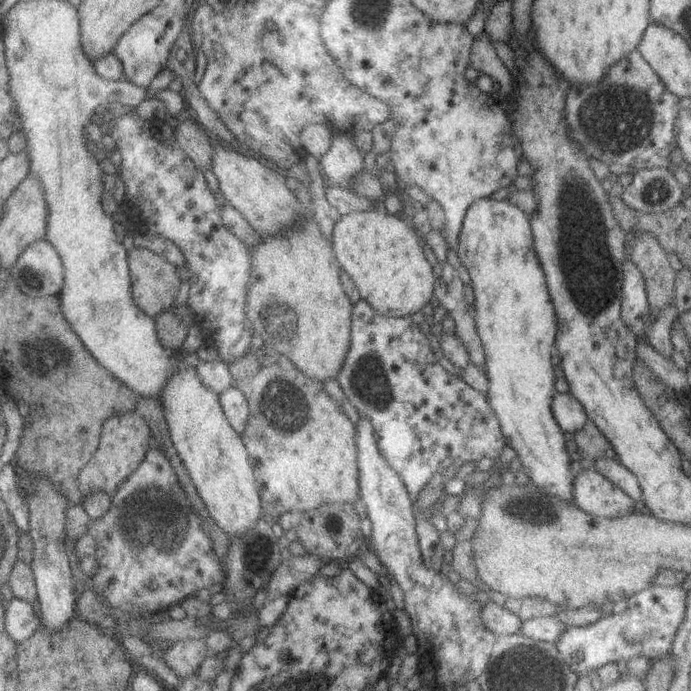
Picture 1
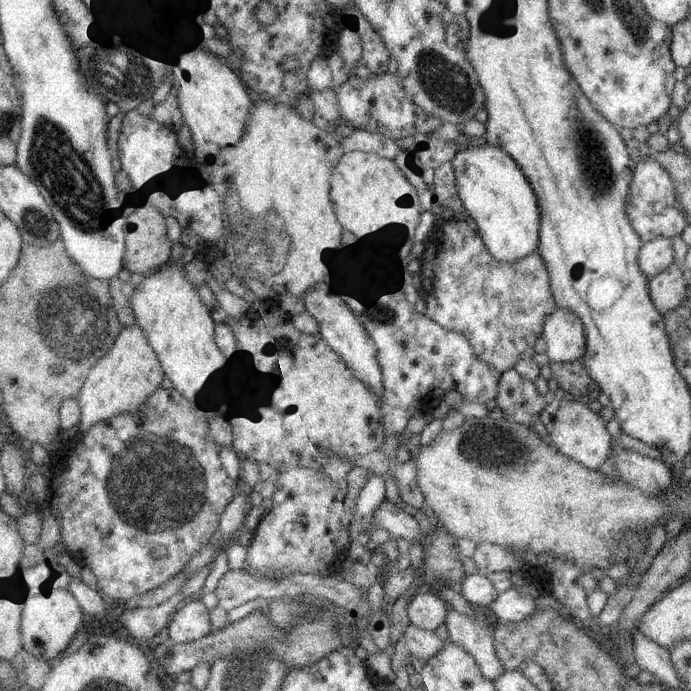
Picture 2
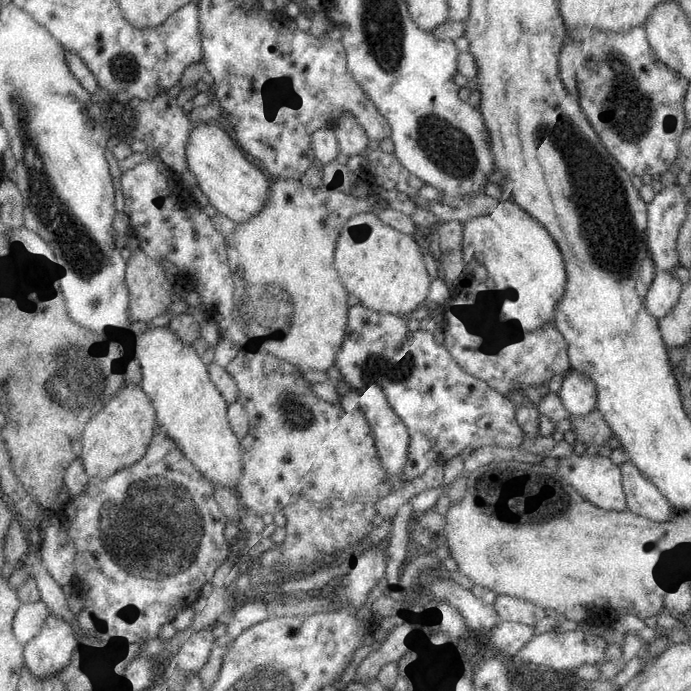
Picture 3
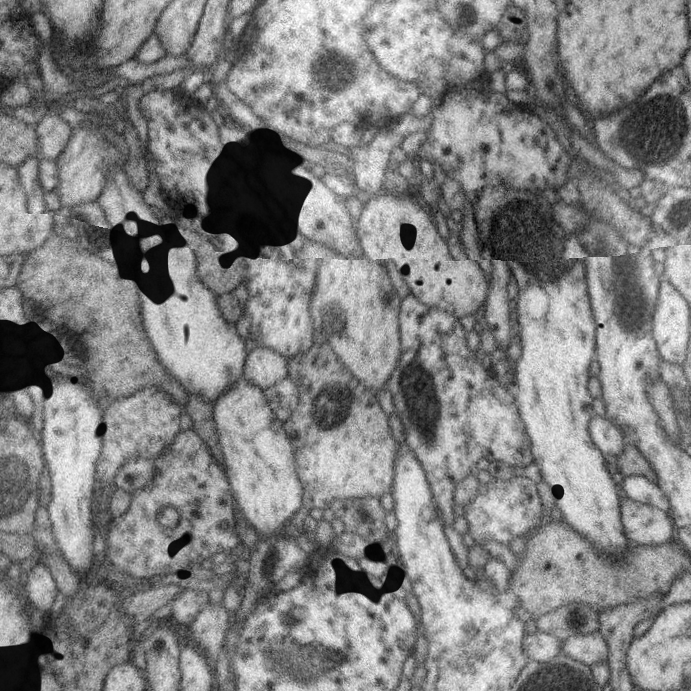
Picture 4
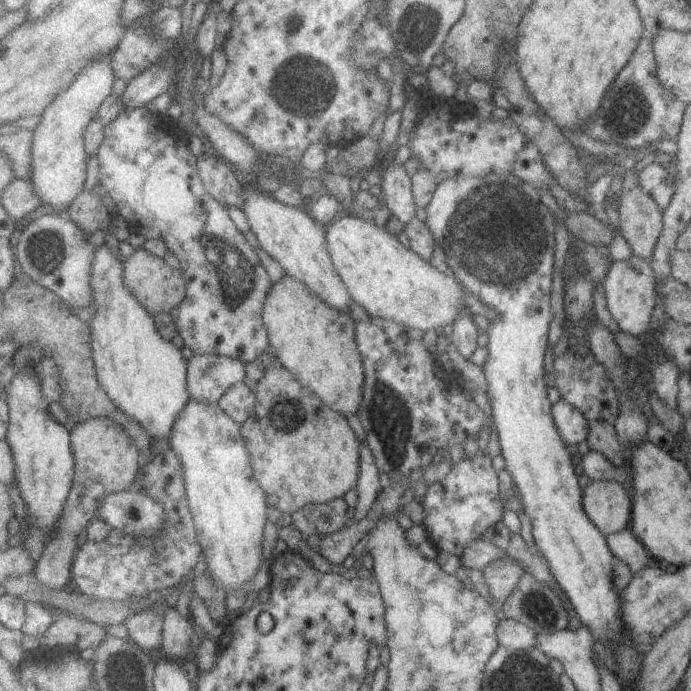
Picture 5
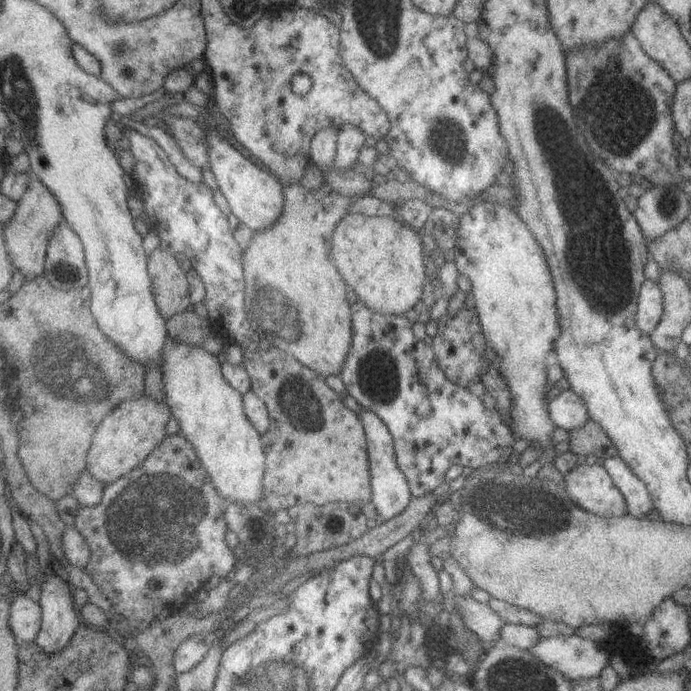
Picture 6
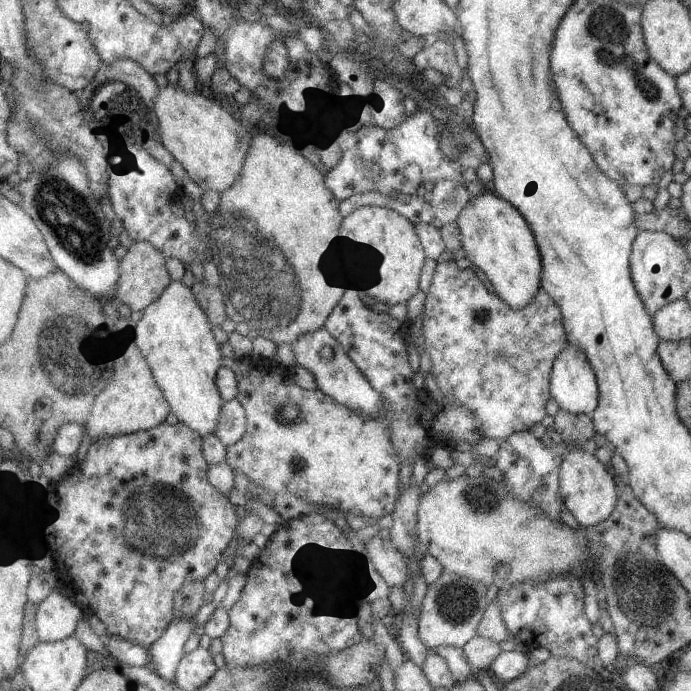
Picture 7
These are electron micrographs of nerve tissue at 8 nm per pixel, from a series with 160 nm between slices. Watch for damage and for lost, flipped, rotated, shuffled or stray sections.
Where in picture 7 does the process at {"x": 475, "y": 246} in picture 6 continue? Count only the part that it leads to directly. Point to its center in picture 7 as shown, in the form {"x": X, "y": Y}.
{"x": 497, "y": 240}

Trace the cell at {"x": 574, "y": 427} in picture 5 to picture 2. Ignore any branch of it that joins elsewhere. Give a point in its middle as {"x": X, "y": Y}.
{"x": 563, "y": 333}

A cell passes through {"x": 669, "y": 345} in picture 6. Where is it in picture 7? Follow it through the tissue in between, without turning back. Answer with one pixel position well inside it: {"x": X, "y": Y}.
{"x": 679, "y": 358}

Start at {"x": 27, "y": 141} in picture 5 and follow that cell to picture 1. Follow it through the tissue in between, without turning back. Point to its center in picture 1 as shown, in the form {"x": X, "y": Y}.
{"x": 13, "y": 171}

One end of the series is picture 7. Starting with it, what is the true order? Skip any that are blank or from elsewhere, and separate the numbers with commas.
7, 2, 3, 6, 1, 4, 5

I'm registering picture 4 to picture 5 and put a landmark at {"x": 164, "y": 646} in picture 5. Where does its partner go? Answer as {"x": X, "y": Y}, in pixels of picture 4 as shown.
{"x": 192, "y": 612}

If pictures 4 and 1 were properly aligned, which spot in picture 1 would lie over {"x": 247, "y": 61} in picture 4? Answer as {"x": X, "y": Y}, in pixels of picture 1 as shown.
{"x": 211, "y": 67}

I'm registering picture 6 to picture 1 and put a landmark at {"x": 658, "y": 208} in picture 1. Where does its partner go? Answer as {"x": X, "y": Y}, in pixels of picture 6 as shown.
{"x": 665, "y": 218}

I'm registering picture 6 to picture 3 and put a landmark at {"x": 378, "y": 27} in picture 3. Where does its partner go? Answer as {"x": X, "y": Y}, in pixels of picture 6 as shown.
{"x": 380, "y": 17}

